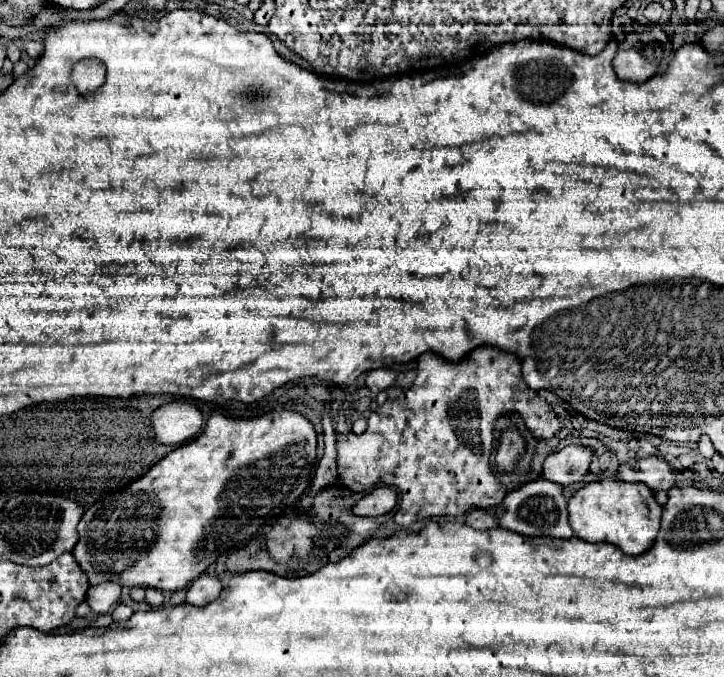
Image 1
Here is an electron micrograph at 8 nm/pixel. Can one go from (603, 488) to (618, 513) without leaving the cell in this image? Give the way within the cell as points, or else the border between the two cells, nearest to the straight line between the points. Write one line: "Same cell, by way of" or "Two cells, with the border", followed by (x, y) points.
Same cell, by way of (607, 502)

